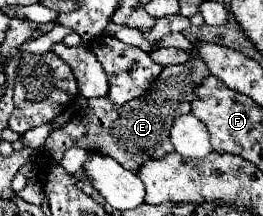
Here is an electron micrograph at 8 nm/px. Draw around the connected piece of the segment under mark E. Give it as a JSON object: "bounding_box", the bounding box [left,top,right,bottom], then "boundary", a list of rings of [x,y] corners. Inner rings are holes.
{"bounding_box":[45,54,211,172],"boundary":[[[193,54],[187,64],[175,64],[175,66],[163,68],[159,78],[151,84],[151,88],[143,96],[139,96],[123,106],[115,106],[107,96],[91,98],[89,106],[79,110],[77,114],[73,114],[73,118],[67,126],[57,128],[49,134],[49,138],[45,142],[45,151],[50,154],[52,160],[59,162],[59,155],[62,155],[67,149],[83,148],[89,152],[109,154],[113,160],[123,164],[125,170],[137,172],[143,162],[165,158],[165,154],[175,150],[169,140],[171,122],[175,122],[175,118],[191,112],[191,102],[195,98],[195,90],[209,76],[211,76],[211,72],[207,70],[207,64],[203,62],[203,58]]]}

